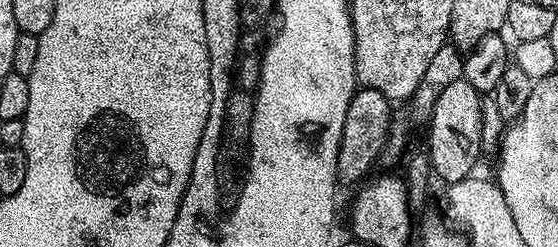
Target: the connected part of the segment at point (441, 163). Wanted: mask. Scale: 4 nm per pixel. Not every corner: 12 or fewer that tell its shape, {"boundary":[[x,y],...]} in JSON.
{"boundary":[[463,79],[433,103],[426,156],[444,183],[473,172],[481,94]]}

